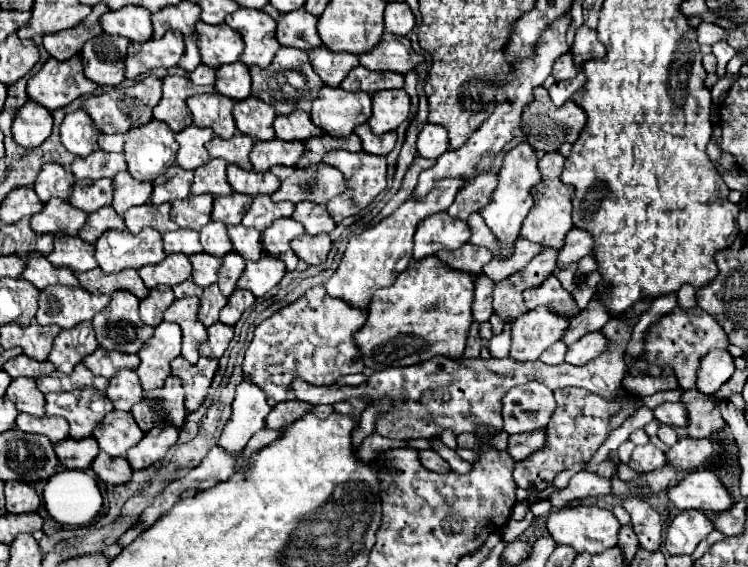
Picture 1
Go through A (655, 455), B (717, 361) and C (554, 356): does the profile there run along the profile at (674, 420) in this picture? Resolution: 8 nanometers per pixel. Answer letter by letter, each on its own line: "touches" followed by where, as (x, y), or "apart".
A: apart
B: apart
C: apart

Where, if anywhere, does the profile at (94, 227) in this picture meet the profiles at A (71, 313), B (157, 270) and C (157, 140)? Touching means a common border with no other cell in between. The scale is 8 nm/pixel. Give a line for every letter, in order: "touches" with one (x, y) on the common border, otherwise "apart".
A: apart
B: apart
C: apart

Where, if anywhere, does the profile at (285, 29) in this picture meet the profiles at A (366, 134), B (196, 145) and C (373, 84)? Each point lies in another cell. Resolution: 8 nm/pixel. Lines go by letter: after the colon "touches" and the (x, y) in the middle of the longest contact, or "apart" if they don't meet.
A: apart
B: apart
C: apart

